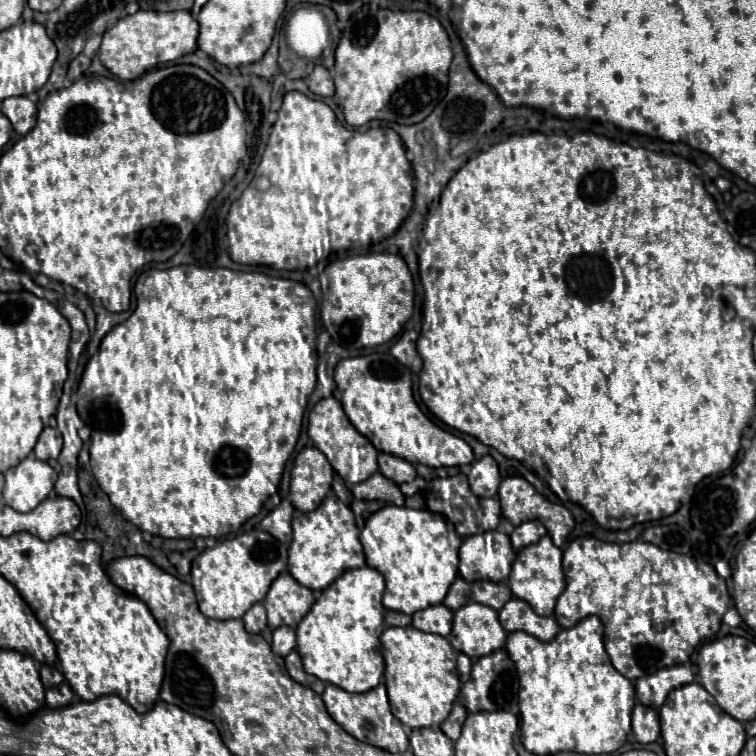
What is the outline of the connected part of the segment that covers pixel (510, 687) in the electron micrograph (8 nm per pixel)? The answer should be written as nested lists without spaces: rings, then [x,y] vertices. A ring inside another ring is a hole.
[[[497,650],[497,652],[489,654],[489,656],[479,658],[473,664],[471,682],[465,682],[461,686],[461,704],[469,712],[477,712],[477,710],[509,710],[513,714],[519,714],[519,708],[517,708],[519,678],[517,678],[515,672],[517,672],[515,664],[507,656],[505,650]]]

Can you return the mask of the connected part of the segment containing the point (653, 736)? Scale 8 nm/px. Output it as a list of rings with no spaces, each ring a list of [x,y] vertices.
[[[635,704],[631,712],[631,730],[637,742],[655,742],[659,738],[659,714],[649,706]]]

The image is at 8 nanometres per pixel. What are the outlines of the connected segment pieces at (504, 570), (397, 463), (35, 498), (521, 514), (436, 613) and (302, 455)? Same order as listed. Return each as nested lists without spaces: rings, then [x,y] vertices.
[[[499,530],[475,534],[463,540],[459,548],[459,574],[467,582],[505,580],[511,572],[515,552],[509,536]]]
[[[381,452],[379,454],[379,472],[393,480],[395,484],[403,484],[403,482],[411,482],[417,478],[417,472],[415,472],[415,466],[403,458],[397,458],[393,454],[385,454]]]
[[[27,456],[17,466],[5,472],[3,500],[17,512],[31,512],[41,500],[49,496],[57,472],[35,456]]]
[[[509,476],[501,482],[499,486],[499,502],[501,502],[501,512],[503,516],[513,524],[513,526],[519,526],[521,522],[529,522],[533,518],[537,518],[547,530],[549,530],[549,536],[553,538],[553,544],[555,546],[565,546],[565,540],[569,536],[569,532],[573,530],[575,522],[573,522],[573,516],[571,512],[561,506],[561,504],[551,504],[547,498],[543,498],[525,478],[521,476]]]
[[[445,604],[429,606],[413,614],[413,626],[423,632],[447,636],[451,632],[451,624],[453,624],[453,612]]]
[[[305,448],[297,454],[291,470],[289,499],[301,512],[315,510],[331,490],[333,468],[317,448]]]

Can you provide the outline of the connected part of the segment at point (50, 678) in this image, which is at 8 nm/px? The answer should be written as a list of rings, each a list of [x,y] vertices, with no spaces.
[[[43,664],[41,666],[41,680],[43,680],[45,688],[51,688],[51,686],[59,686],[65,678],[57,666],[45,666]]]

